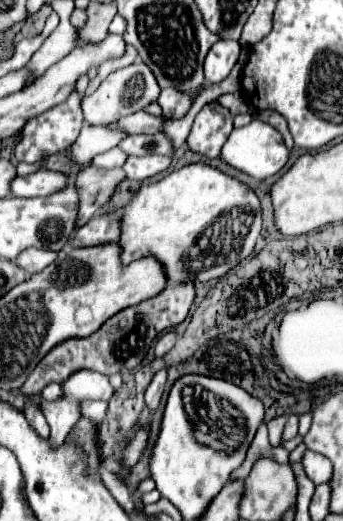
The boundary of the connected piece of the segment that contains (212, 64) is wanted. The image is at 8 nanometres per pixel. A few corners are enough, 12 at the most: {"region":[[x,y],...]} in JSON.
{"region":[[218,40],[204,62],[206,84],[222,82],[240,56],[236,40]]}

